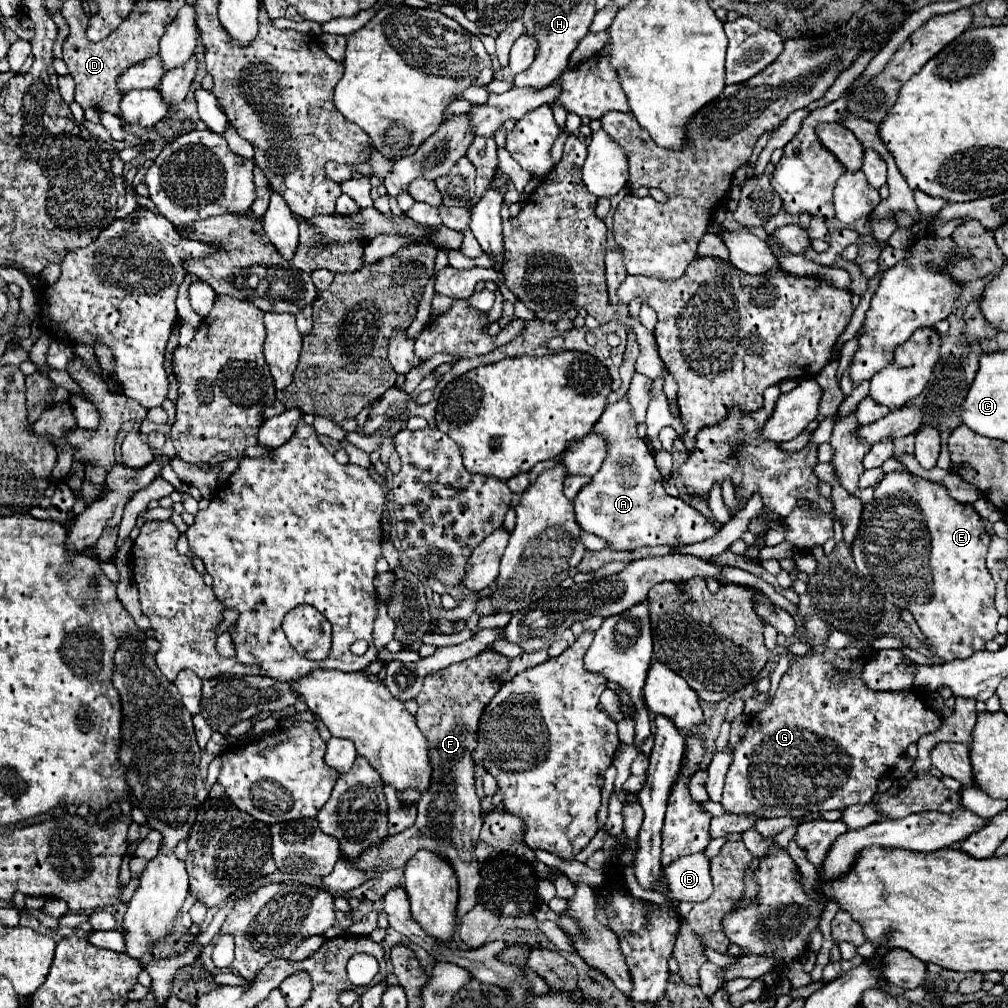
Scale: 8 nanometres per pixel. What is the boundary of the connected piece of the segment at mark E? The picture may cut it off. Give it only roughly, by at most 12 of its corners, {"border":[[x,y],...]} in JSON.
{"border":[[886,474],[852,556],[938,658],[998,634],[976,510]]}

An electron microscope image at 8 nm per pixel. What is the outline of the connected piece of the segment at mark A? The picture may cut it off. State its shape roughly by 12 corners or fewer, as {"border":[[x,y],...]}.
{"border":[[626,398],[592,434],[606,458],[576,522],[616,552],[720,532],[666,494]]}

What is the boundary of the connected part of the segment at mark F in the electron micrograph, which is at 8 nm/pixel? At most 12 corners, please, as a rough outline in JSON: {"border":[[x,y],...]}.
{"border":[[482,652],[424,678],[416,720],[432,786],[416,824],[346,858],[406,868],[418,850],[476,904],[478,720],[508,658]]}

